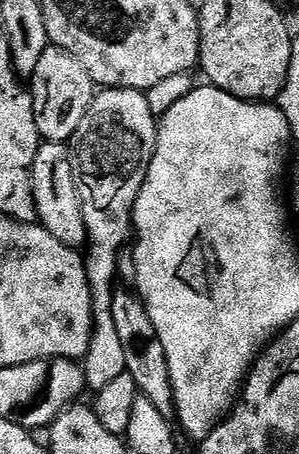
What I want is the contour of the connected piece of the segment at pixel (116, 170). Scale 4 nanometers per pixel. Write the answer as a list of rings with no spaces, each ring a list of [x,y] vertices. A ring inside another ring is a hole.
[[[107,88],[99,91],[95,95],[94,101],[88,106],[88,114],[84,114],[84,122],[80,122],[80,126],[76,130],[74,139],[72,141],[72,151],[70,154],[70,161],[72,162],[72,170],[76,178],[76,186],[80,194],[80,202],[84,210],[84,222],[86,223],[86,234],[88,237],[88,244],[90,248],[90,256],[85,257],[86,273],[88,274],[88,282],[90,283],[90,292],[92,293],[92,314],[94,315],[94,333],[92,334],[92,342],[90,343],[90,353],[84,357],[84,367],[86,370],[86,387],[93,390],[95,393],[104,390],[104,386],[110,385],[115,378],[127,375],[126,359],[124,358],[124,345],[120,342],[120,334],[116,330],[116,322],[112,320],[112,298],[116,291],[114,285],[114,275],[118,272],[118,248],[122,248],[126,244],[126,239],[131,239],[132,225],[134,223],[134,203],[138,200],[140,190],[146,181],[148,170],[152,166],[152,158],[156,154],[156,146],[158,145],[158,126],[159,117],[154,115],[154,111],[148,106],[148,98],[146,92],[137,88]]]

